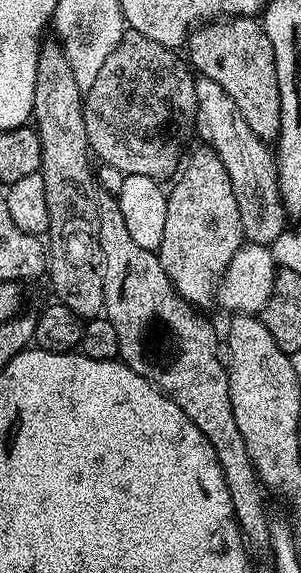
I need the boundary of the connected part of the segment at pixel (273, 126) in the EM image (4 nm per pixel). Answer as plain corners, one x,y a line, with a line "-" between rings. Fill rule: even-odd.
222,17
197,25
189,33
186,43
187,61
197,75
220,84
226,95
238,104
238,109
246,124
264,142
271,143
280,134
280,89
278,88
278,68
274,64
274,48
270,48
270,36
266,36
263,25
255,17

